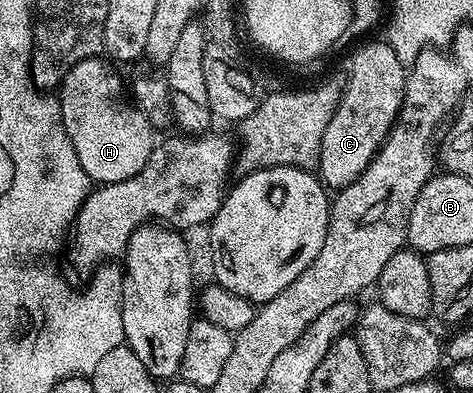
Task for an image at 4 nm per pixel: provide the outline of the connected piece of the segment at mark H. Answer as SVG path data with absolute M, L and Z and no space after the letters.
M107 57L77 61L77 65L65 73L57 88L61 117L65 121L69 141L73 141L73 149L77 149L77 161L81 161L81 169L85 169L95 185L125 181L141 173L157 142L157 136L151 132L152 120L148 113L132 105L129 99L127 104L123 96L123 79L118 69Z

